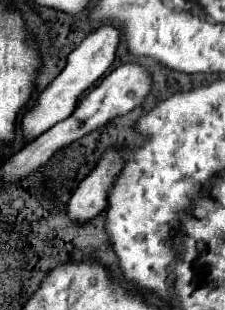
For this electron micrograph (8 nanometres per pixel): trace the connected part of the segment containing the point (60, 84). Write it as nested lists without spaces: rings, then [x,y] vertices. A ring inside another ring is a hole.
[[[101,25],[95,33],[91,33],[89,37],[83,39],[83,43],[67,57],[65,69],[53,79],[53,83],[49,87],[45,87],[39,93],[37,101],[25,111],[25,115],[21,119],[21,131],[23,131],[23,139],[25,141],[37,139],[47,129],[51,129],[59,121],[67,119],[75,111],[79,95],[87,87],[91,87],[107,71],[107,67],[113,63],[117,45],[119,45],[119,31],[115,27],[111,27],[111,25]]]

